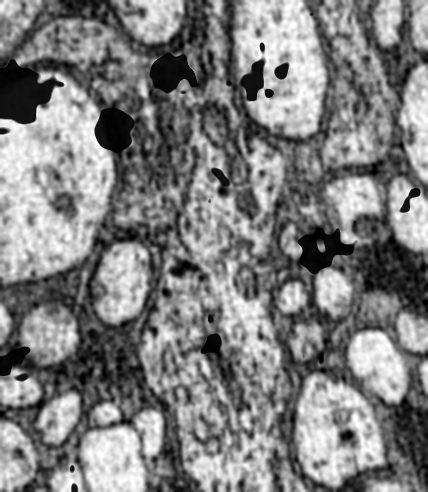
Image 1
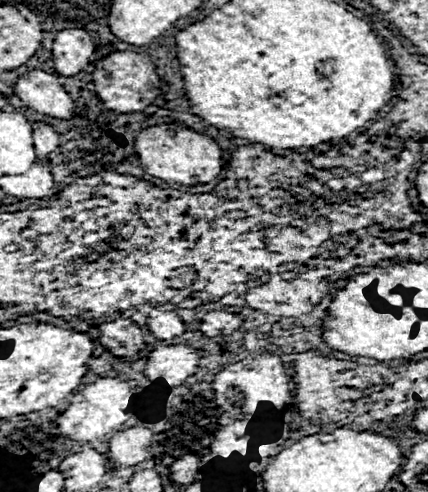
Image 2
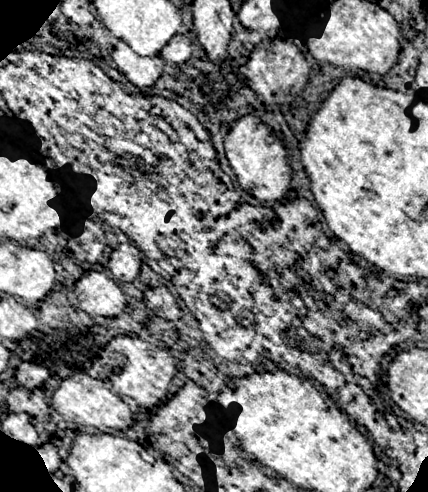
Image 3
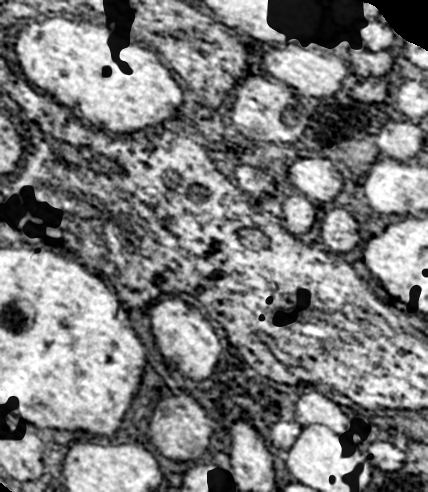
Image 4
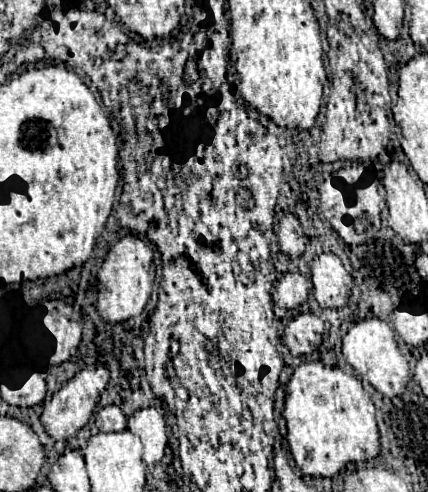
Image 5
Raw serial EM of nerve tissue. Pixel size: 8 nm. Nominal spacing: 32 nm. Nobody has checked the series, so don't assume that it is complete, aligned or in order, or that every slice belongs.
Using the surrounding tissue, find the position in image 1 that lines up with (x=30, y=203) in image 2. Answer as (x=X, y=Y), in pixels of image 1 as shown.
(x=171, y=430)

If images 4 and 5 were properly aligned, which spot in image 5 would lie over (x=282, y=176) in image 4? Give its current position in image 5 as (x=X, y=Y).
(x=311, y=256)

